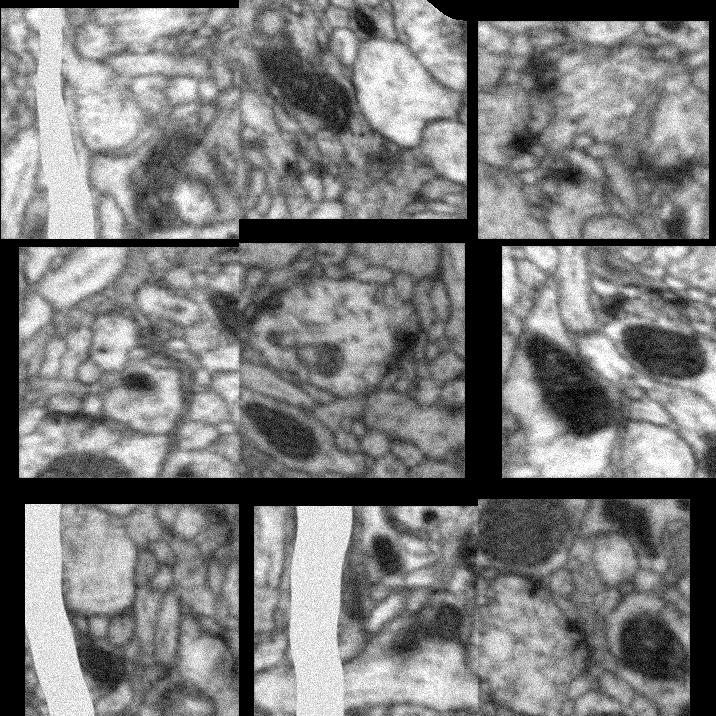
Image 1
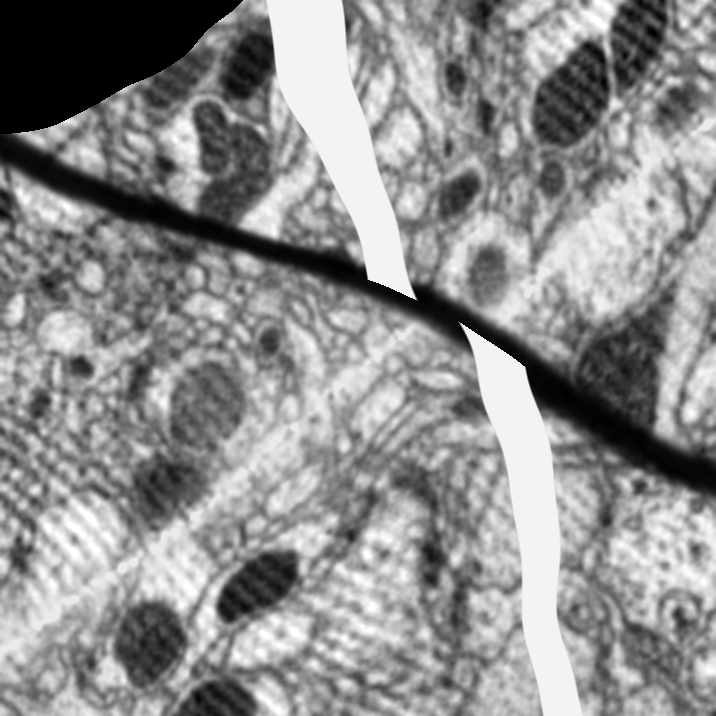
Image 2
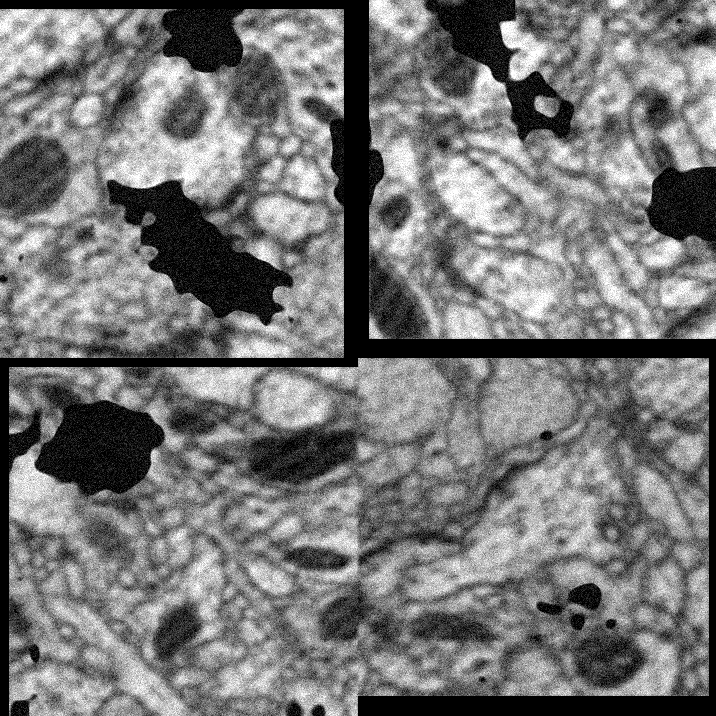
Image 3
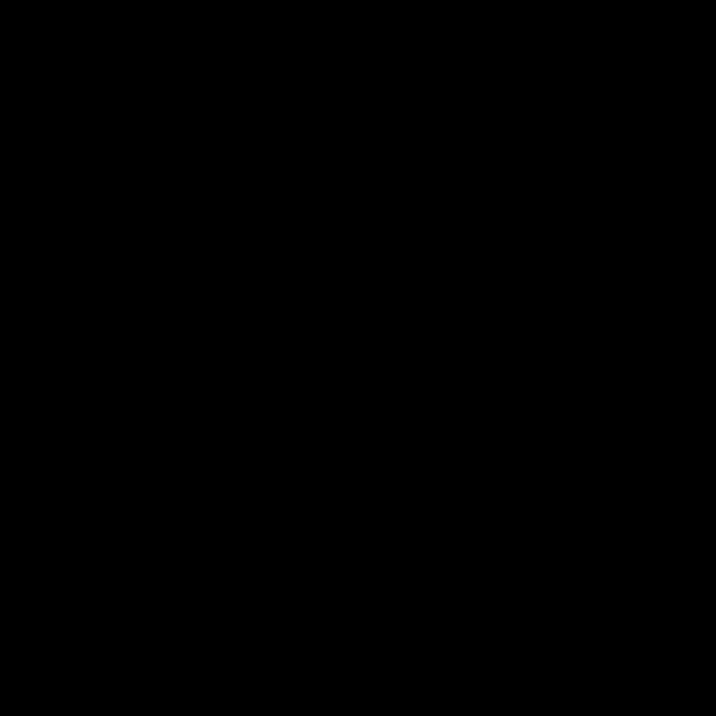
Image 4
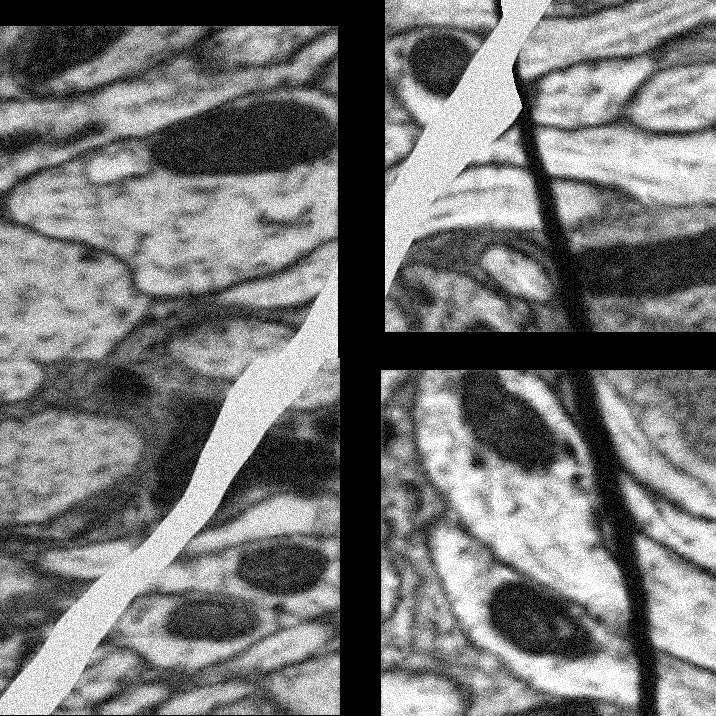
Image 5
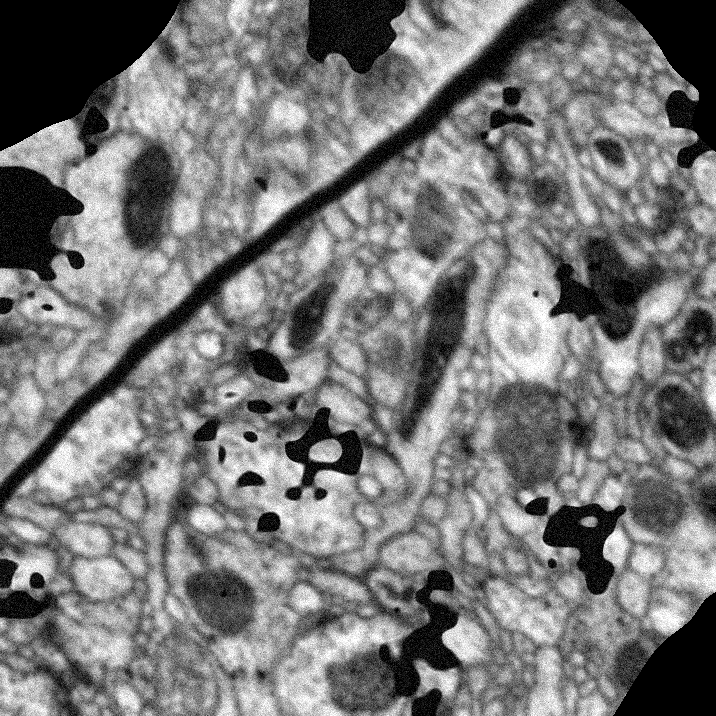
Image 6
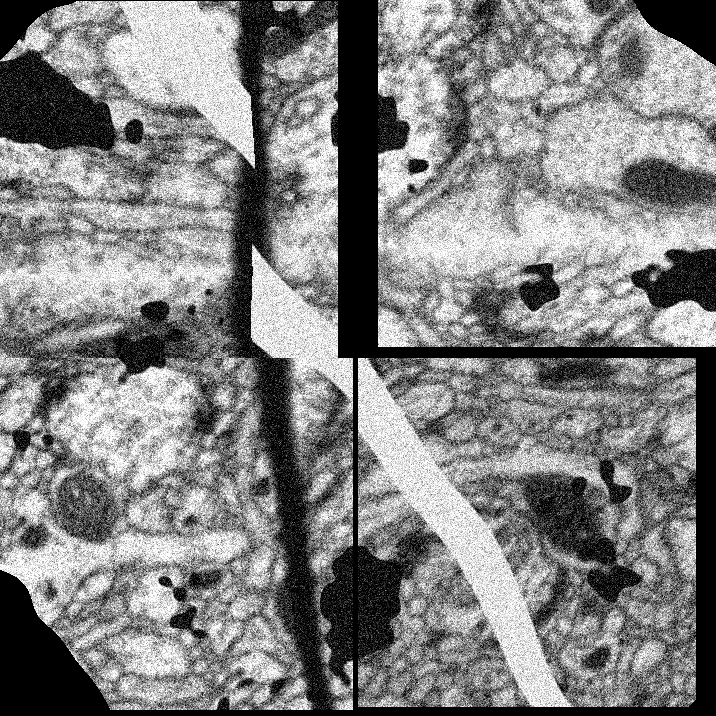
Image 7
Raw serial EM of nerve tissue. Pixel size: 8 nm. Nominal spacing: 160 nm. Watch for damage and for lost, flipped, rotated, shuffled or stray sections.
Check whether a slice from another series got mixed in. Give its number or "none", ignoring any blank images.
5

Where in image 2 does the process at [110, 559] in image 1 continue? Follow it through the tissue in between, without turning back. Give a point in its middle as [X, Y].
[80, 539]

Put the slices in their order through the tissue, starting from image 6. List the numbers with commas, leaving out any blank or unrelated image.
6, 3, 7, 2, 1

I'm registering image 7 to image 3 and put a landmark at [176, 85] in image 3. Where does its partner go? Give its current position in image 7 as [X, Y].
[162, 457]

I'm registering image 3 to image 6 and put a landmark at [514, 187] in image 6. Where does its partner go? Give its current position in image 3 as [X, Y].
[644, 22]

